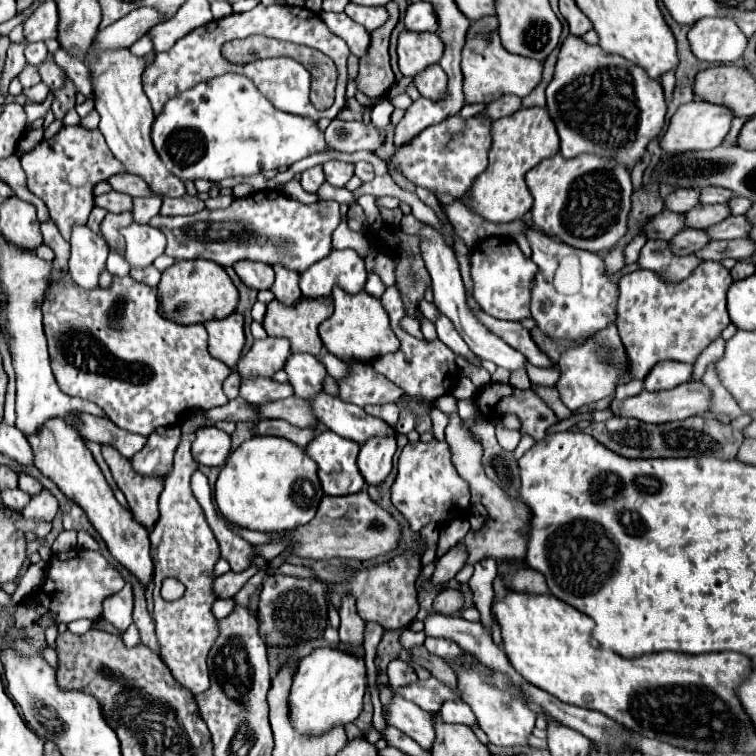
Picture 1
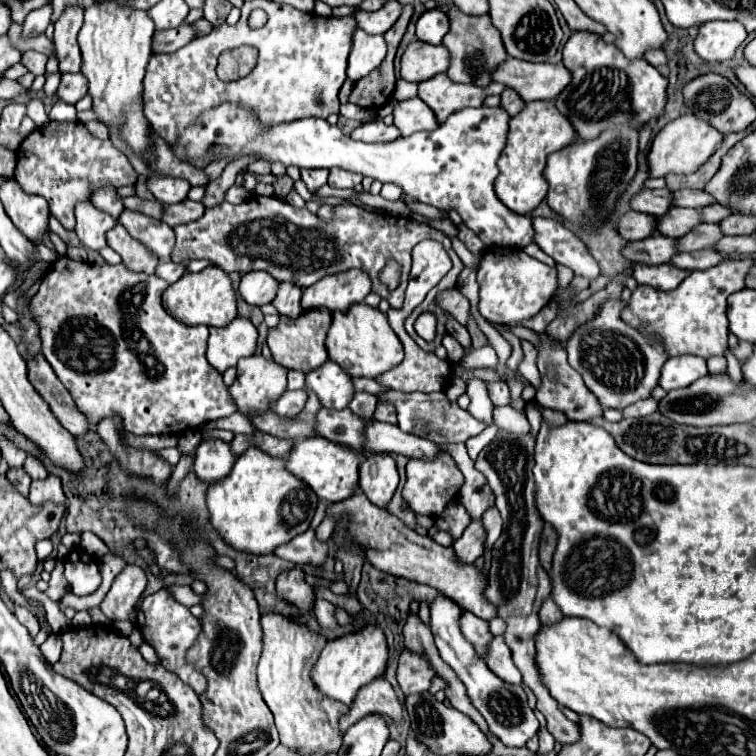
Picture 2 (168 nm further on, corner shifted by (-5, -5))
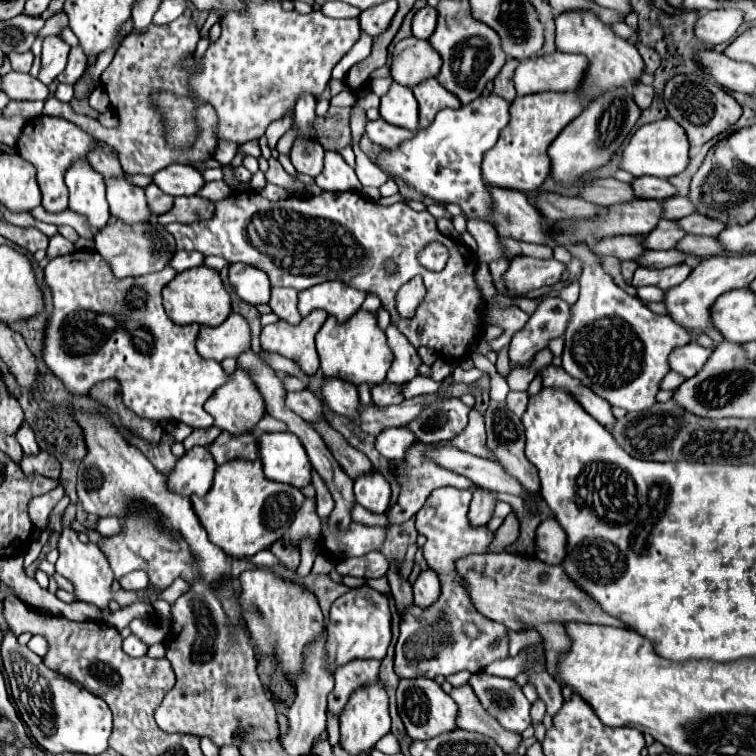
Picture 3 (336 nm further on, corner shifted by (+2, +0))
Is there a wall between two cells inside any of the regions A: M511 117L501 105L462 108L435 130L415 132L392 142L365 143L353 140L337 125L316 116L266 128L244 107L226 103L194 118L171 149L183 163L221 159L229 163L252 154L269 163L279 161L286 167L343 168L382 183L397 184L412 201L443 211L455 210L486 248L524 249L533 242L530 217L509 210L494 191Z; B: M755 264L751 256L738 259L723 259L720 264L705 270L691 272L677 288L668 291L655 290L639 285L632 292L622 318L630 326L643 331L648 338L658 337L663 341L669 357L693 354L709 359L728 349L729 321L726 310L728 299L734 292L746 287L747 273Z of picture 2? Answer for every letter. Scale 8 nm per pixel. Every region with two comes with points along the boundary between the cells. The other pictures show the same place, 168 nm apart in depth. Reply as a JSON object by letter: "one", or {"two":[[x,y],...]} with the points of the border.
{"A":"one","B":"one"}

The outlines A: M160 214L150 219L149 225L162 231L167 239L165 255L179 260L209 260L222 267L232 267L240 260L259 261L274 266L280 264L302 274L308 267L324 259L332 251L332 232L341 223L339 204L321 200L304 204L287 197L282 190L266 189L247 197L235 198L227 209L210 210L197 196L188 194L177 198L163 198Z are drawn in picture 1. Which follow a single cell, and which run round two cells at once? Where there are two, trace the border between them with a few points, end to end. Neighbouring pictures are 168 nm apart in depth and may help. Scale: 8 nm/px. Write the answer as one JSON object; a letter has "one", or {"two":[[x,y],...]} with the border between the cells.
{"A":{"two":[[205,208],[186,215],[160,214]]}}

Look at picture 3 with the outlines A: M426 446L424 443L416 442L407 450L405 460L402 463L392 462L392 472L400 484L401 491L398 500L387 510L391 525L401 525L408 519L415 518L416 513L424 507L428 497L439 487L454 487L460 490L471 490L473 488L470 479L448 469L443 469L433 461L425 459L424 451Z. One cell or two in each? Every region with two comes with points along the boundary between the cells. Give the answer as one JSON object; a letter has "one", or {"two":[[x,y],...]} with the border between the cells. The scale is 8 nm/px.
{"A":"one"}

